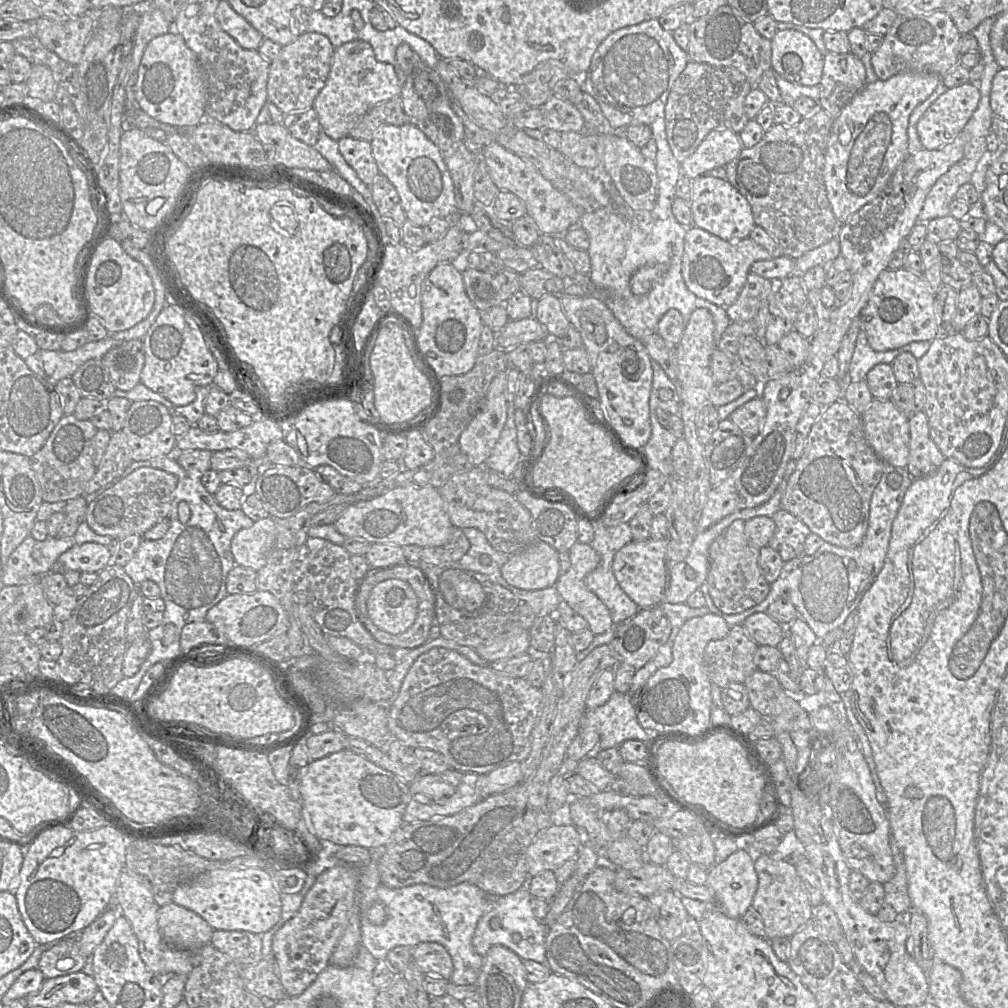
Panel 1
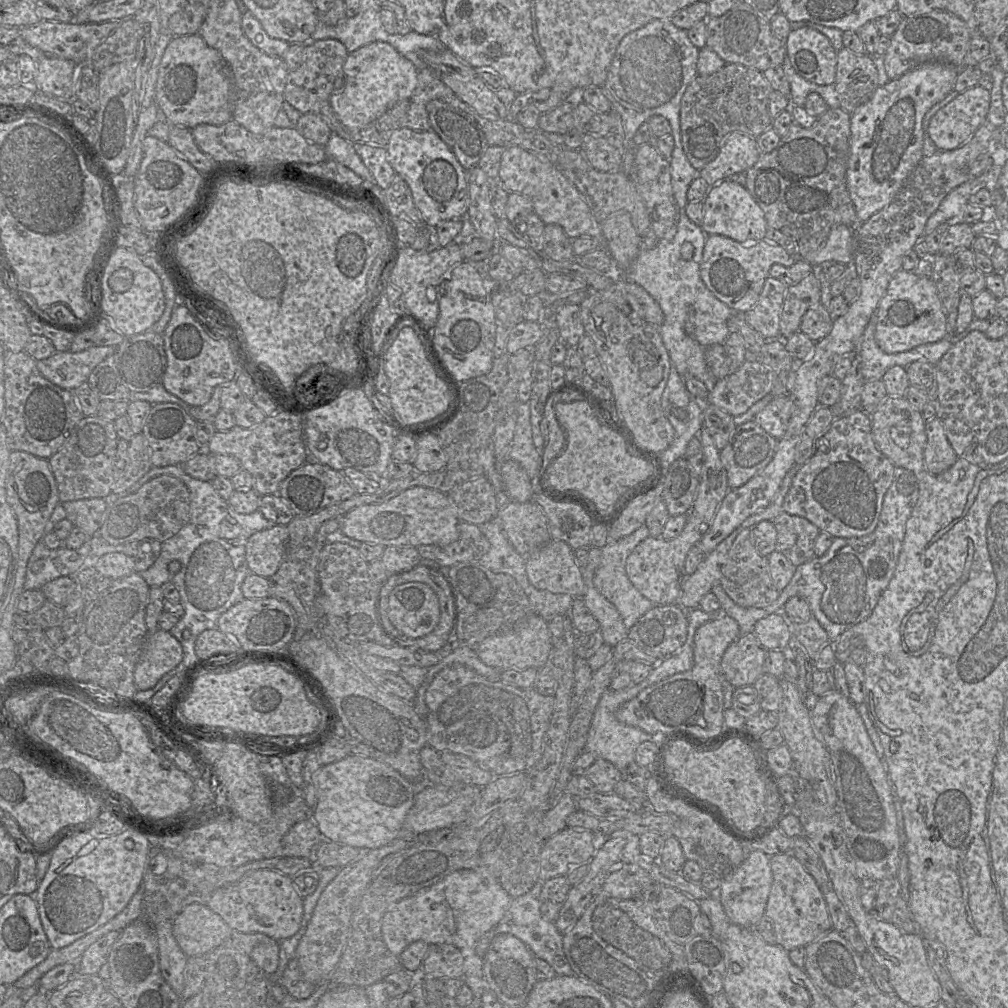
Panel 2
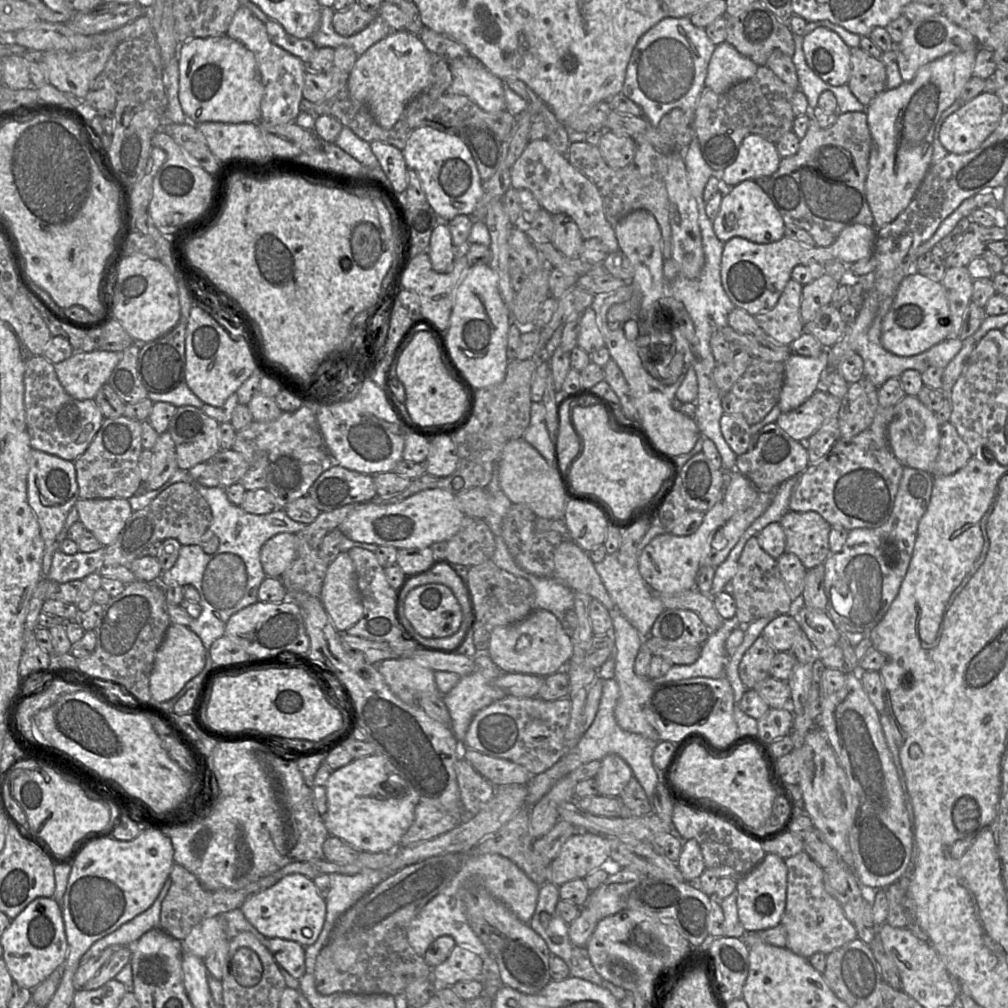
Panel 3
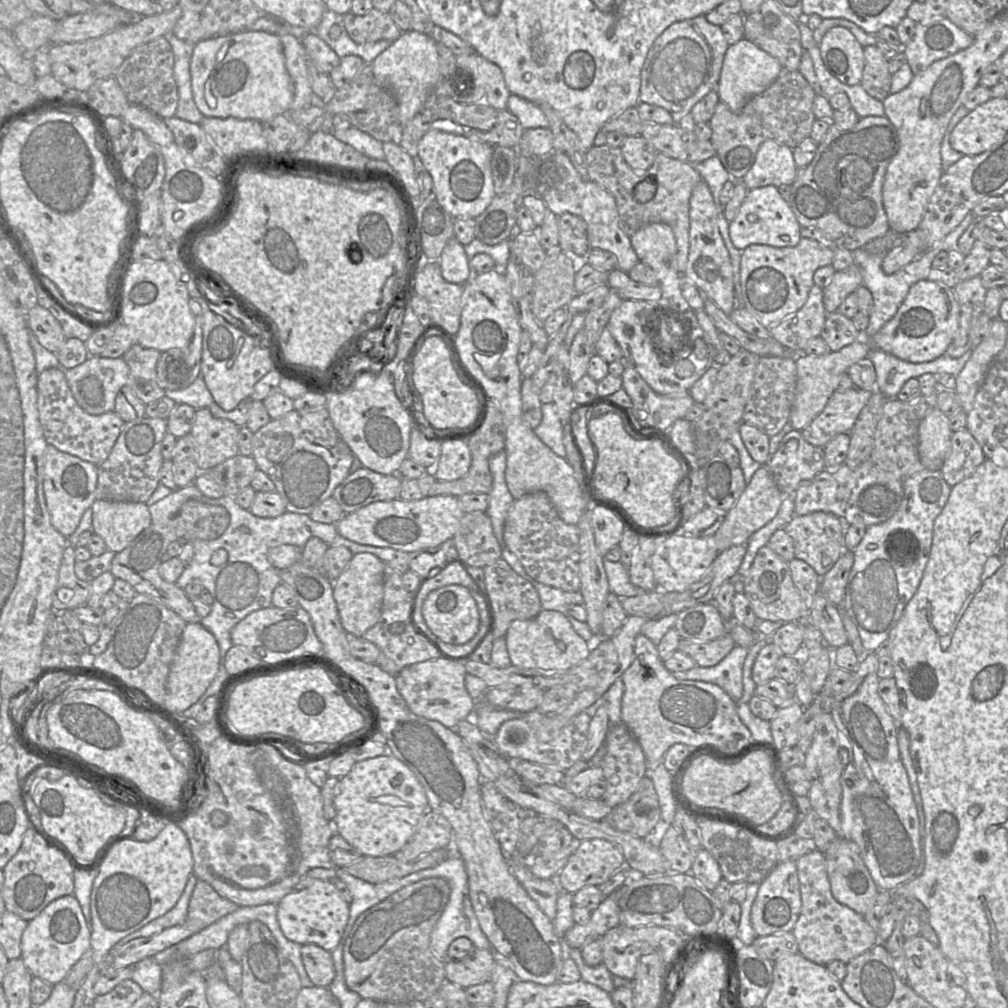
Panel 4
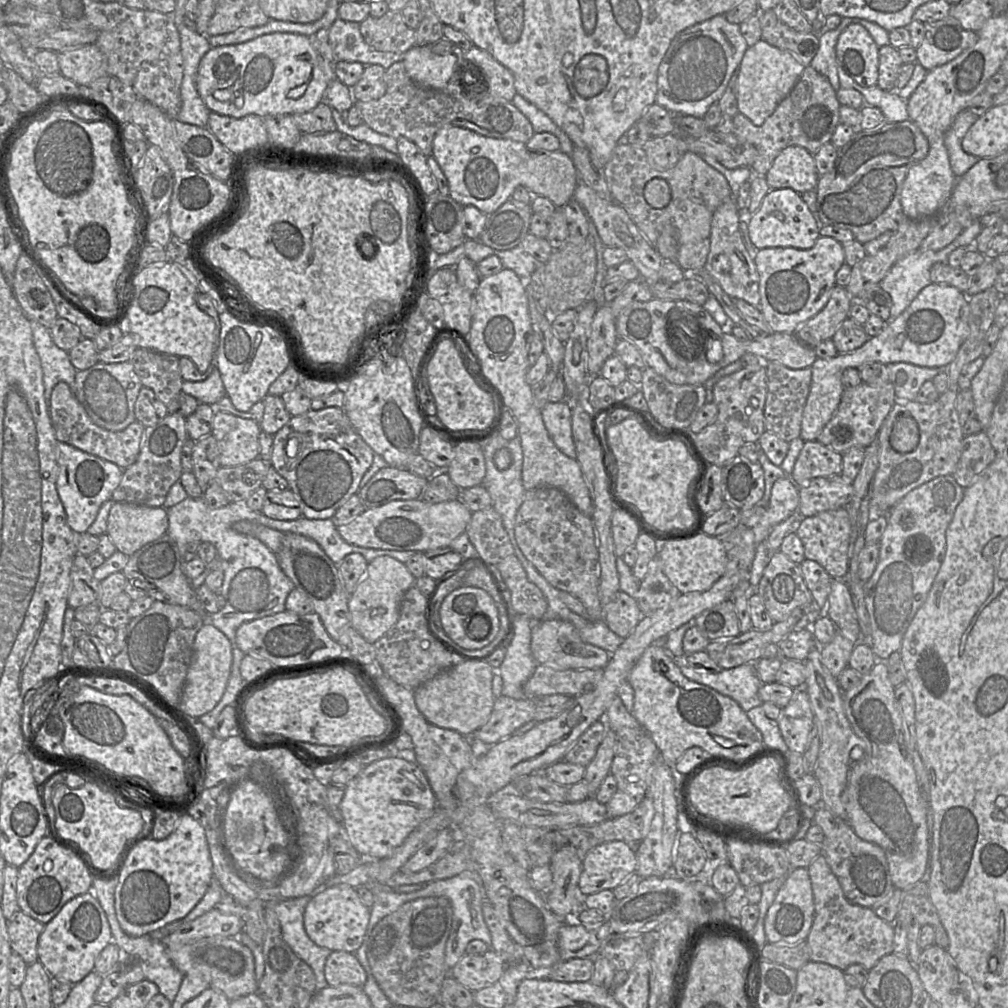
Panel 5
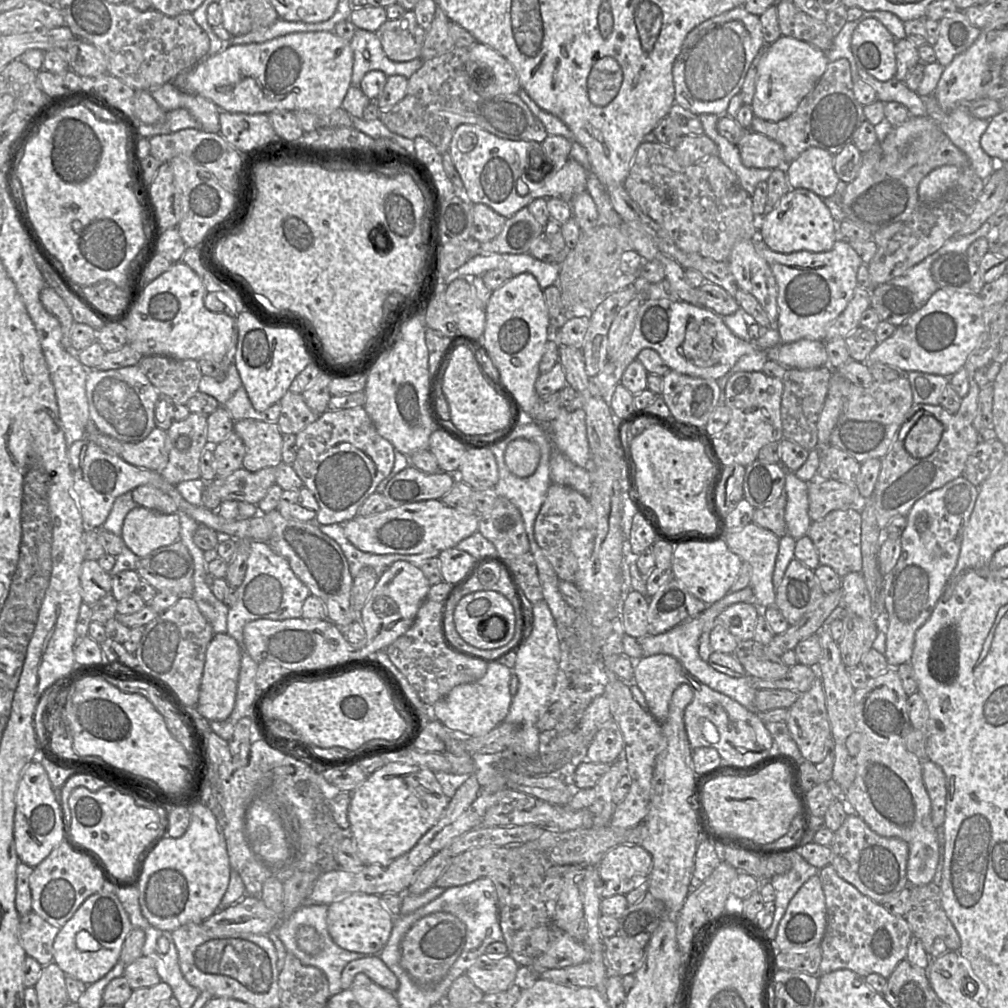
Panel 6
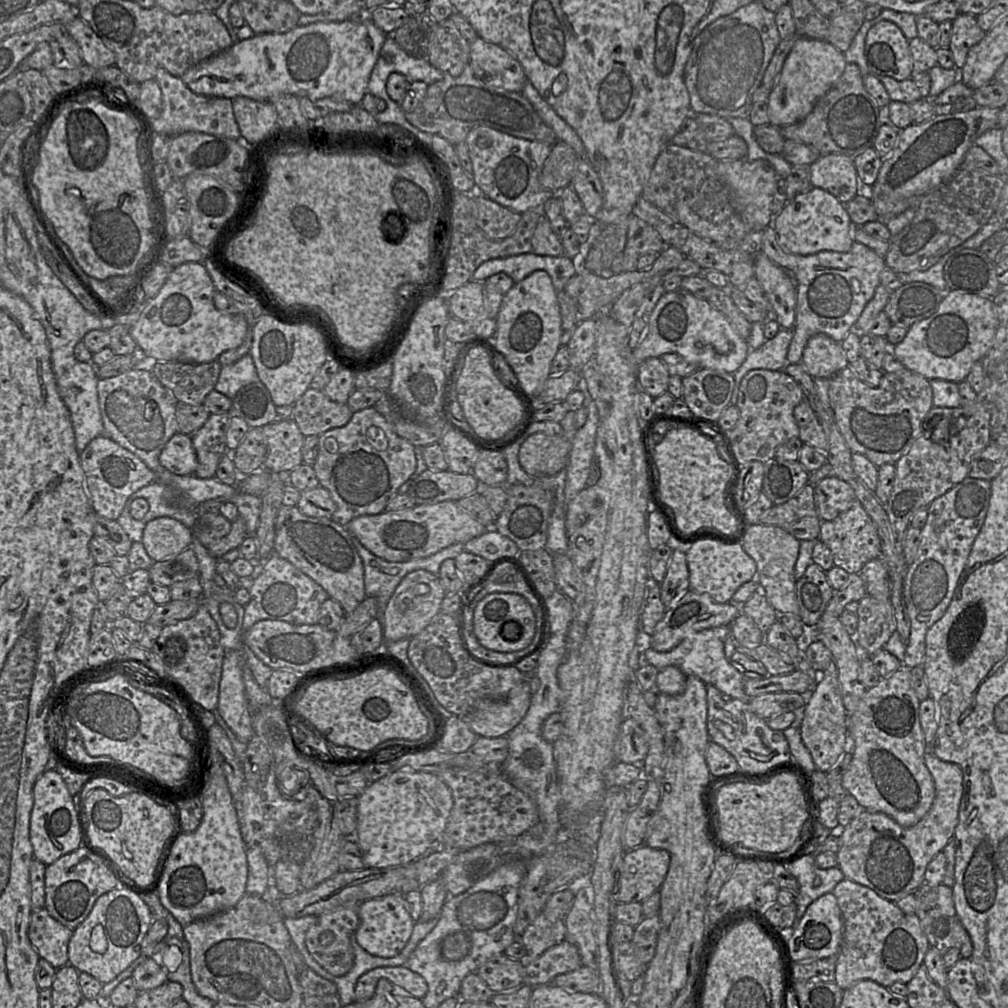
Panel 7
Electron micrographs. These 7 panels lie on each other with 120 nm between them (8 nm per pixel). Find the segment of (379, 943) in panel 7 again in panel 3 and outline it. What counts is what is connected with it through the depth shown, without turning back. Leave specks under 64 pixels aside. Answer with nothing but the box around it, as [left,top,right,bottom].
[240,874,327,946]

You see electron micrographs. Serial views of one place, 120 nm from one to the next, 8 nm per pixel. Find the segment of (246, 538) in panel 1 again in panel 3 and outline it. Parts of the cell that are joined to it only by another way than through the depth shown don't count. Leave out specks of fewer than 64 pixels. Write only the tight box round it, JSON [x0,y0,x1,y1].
[260,533,296,578]

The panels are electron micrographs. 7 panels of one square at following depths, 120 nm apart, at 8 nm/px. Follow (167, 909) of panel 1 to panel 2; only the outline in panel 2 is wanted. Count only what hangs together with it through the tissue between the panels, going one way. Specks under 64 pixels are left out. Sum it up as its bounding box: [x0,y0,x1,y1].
[172,905,234,957]

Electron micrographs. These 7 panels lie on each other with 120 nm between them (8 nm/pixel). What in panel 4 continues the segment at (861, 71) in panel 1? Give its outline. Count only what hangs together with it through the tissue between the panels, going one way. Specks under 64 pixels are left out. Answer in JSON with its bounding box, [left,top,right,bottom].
[860,45,891,100]

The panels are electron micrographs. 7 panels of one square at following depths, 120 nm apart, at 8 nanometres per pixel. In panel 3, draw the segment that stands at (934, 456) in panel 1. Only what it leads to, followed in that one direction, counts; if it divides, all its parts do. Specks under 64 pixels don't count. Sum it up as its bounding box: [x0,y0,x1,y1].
[934,423,972,476]

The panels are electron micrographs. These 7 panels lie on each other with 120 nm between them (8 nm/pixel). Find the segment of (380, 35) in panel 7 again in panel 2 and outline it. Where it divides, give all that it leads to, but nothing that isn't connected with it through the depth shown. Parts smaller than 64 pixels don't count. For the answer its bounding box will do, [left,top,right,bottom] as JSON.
[156,33,232,129]

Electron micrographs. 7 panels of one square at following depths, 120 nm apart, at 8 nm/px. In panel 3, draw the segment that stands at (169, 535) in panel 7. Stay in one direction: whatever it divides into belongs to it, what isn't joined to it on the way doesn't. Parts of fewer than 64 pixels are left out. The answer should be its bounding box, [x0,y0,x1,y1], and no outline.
[74,499,133,547]

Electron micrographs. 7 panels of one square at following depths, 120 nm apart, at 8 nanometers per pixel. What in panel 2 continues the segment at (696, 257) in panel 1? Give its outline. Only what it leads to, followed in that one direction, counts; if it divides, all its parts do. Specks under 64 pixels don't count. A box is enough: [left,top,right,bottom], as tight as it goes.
[700,235,796,313]

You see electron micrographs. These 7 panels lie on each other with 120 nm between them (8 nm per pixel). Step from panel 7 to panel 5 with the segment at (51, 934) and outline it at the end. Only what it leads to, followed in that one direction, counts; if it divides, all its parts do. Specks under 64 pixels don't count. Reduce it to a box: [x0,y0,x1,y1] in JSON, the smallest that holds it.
[7,911,45,965]

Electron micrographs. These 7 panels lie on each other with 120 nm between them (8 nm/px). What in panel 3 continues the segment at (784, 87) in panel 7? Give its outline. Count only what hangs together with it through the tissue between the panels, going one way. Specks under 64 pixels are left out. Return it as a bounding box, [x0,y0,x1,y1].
[705,41,758,94]

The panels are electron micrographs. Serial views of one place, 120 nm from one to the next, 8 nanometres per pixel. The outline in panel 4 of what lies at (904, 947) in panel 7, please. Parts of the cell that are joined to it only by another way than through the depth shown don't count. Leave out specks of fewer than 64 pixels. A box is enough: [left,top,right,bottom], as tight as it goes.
[791,849,879,966]

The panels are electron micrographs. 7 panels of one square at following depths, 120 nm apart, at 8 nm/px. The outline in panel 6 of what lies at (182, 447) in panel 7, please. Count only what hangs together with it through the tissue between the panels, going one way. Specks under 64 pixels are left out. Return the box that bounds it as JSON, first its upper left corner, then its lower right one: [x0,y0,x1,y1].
[85,419,168,472]

